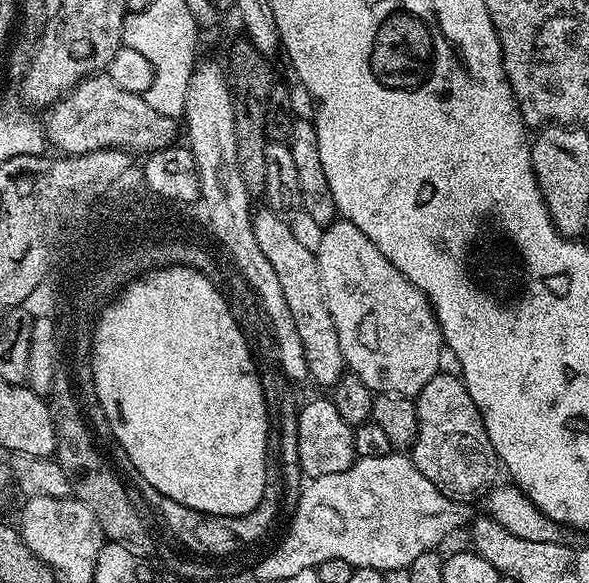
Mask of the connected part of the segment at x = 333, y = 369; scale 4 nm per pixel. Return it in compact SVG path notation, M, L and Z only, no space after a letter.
M267 206L261 207L261 212L257 211L252 217L254 238L258 238L258 246L262 254L266 254L266 262L274 266L278 282L282 282L286 306L290 306L290 314L294 314L294 326L298 326L298 338L302 338L309 377L328 390L342 379L346 371L342 346L338 346L338 330L334 330L334 318L330 318L330 310L326 306L326 294L322 290L322 274L318 270L315 251L307 248L284 220L287 219L281 213L272 212Z

